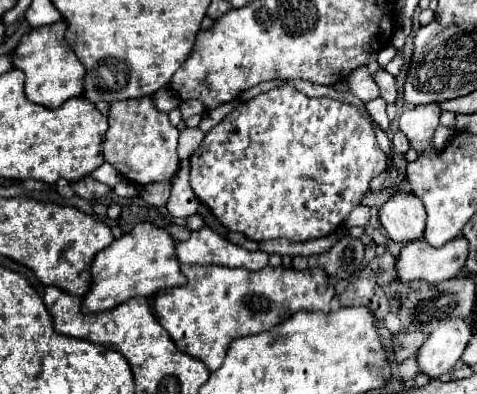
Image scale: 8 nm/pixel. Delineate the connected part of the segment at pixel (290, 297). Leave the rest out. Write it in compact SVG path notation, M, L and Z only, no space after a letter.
M182 264L182 272L188 278L186 286L174 288L174 290L162 290L150 298L154 306L154 316L158 322L166 328L166 332L176 342L178 350L202 360L212 372L218 370L224 362L226 350L232 344L232 340L258 334L264 330L270 330L290 314L296 314L300 310L320 310L330 312L330 300L334 296L334 286L328 282L328 274L322 268L310 268L310 270L294 270L294 268L272 268L266 266L262 270L246 270L246 268L228 268L228 266L186 266Z

